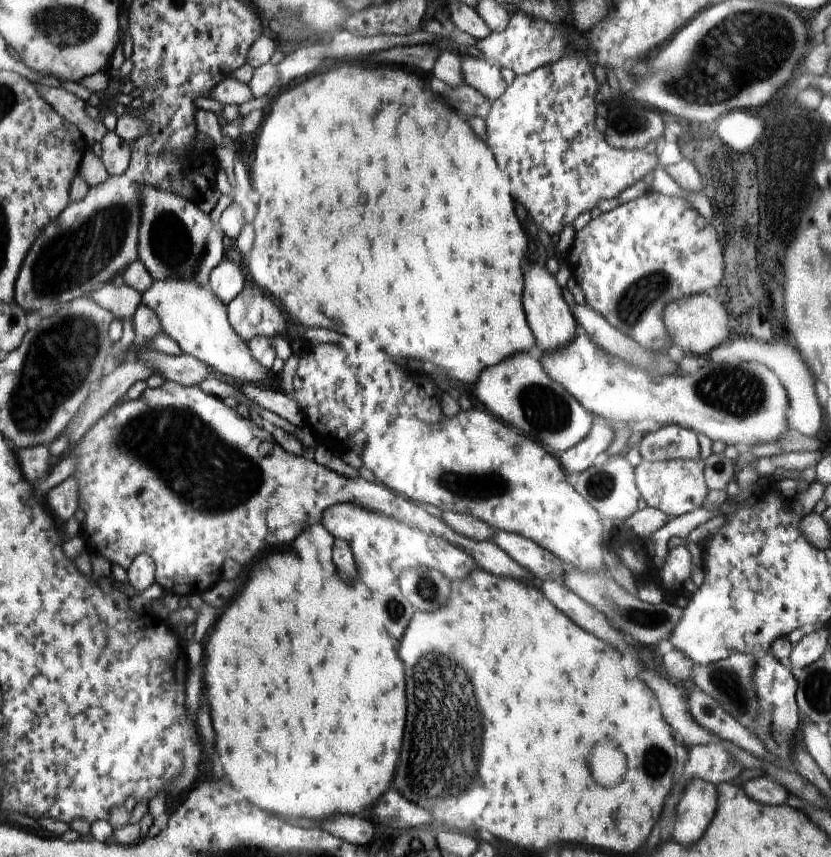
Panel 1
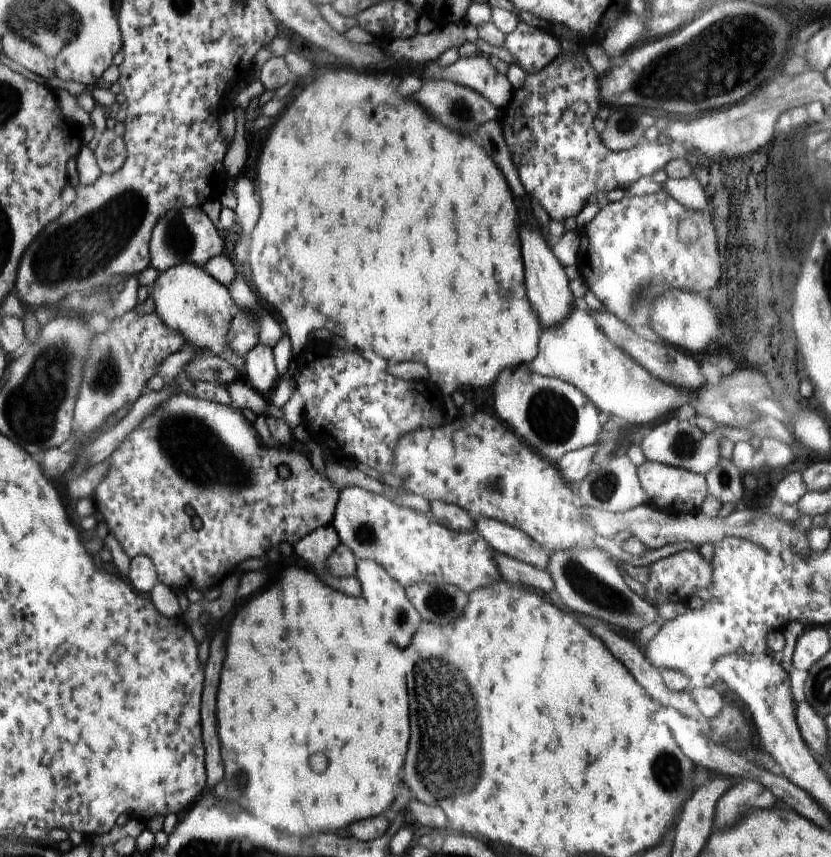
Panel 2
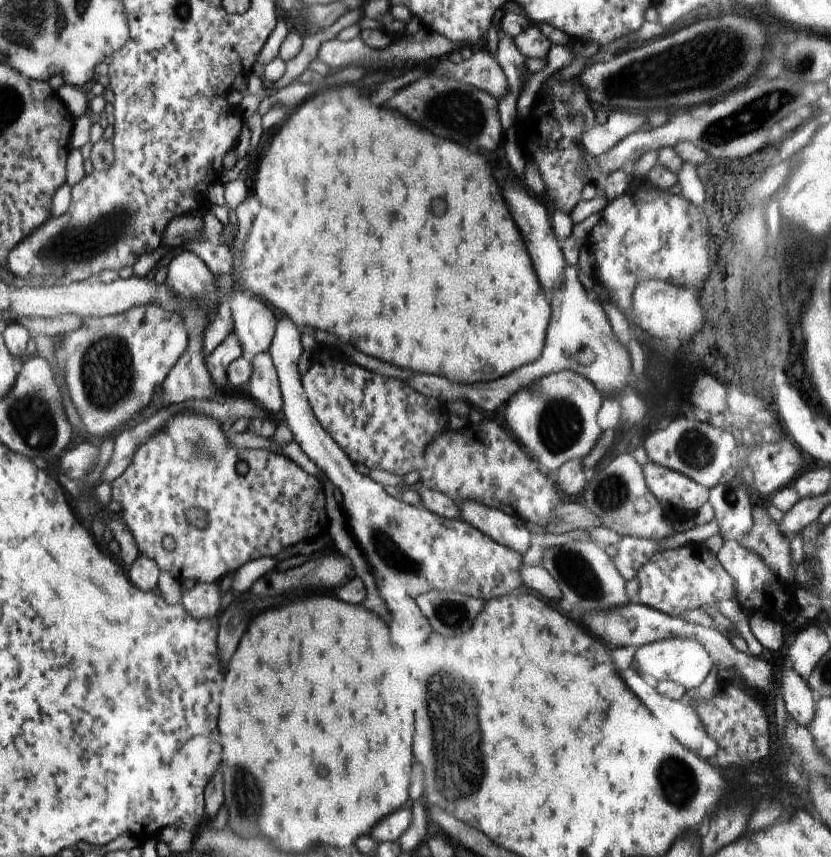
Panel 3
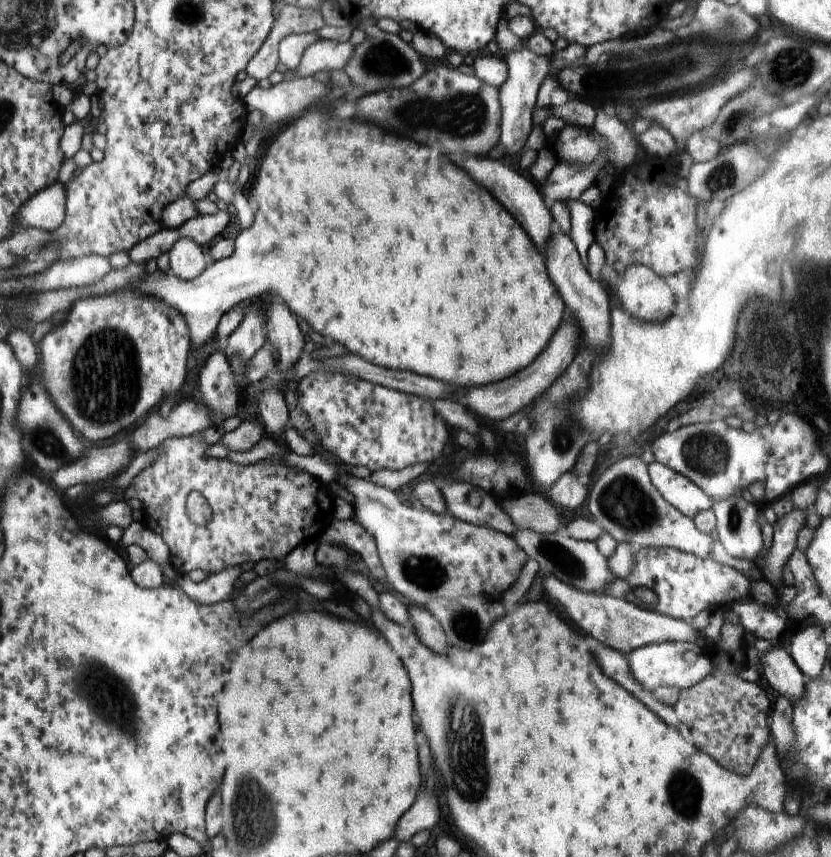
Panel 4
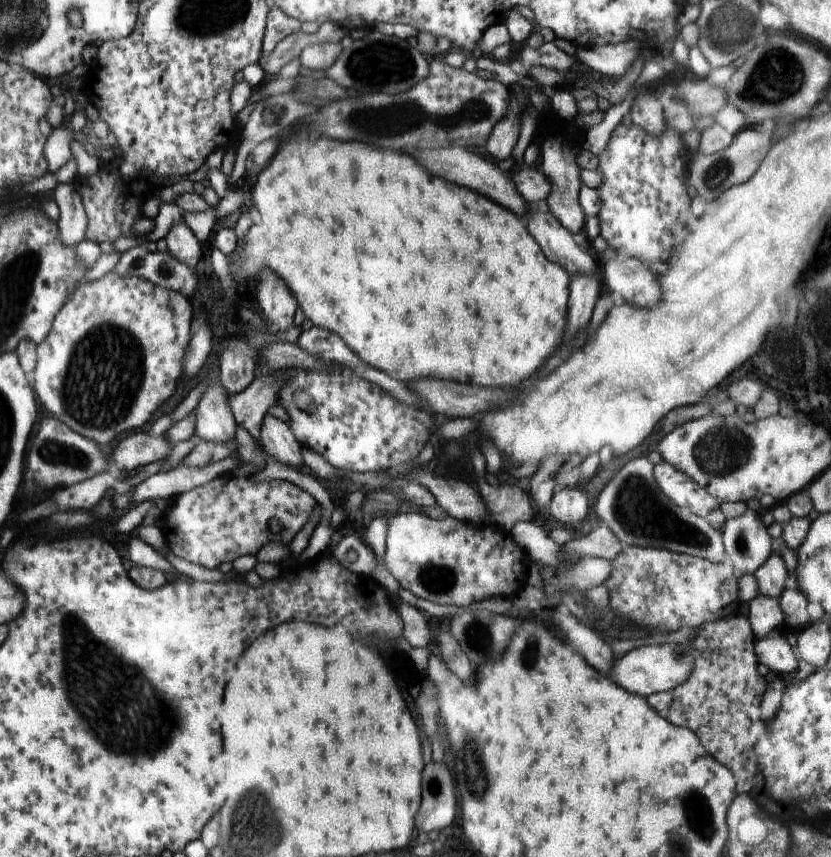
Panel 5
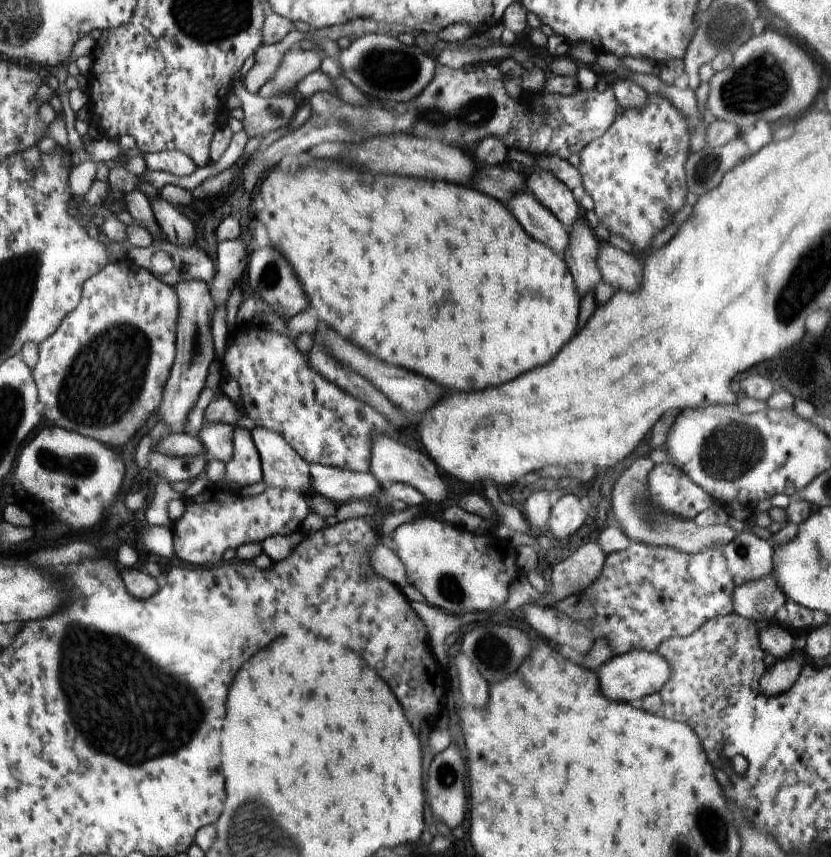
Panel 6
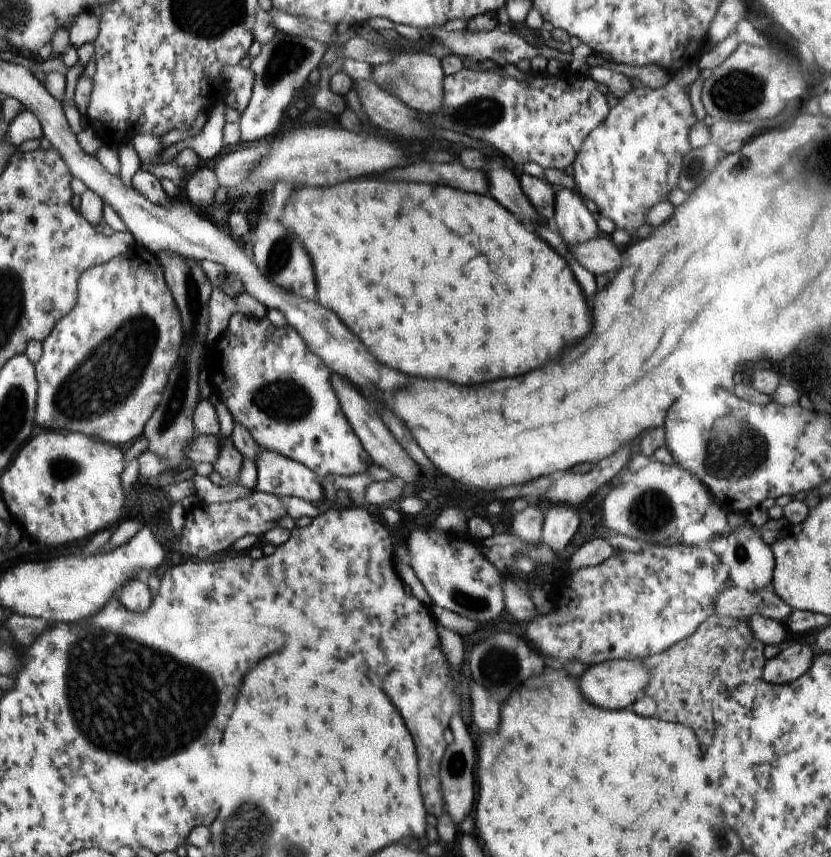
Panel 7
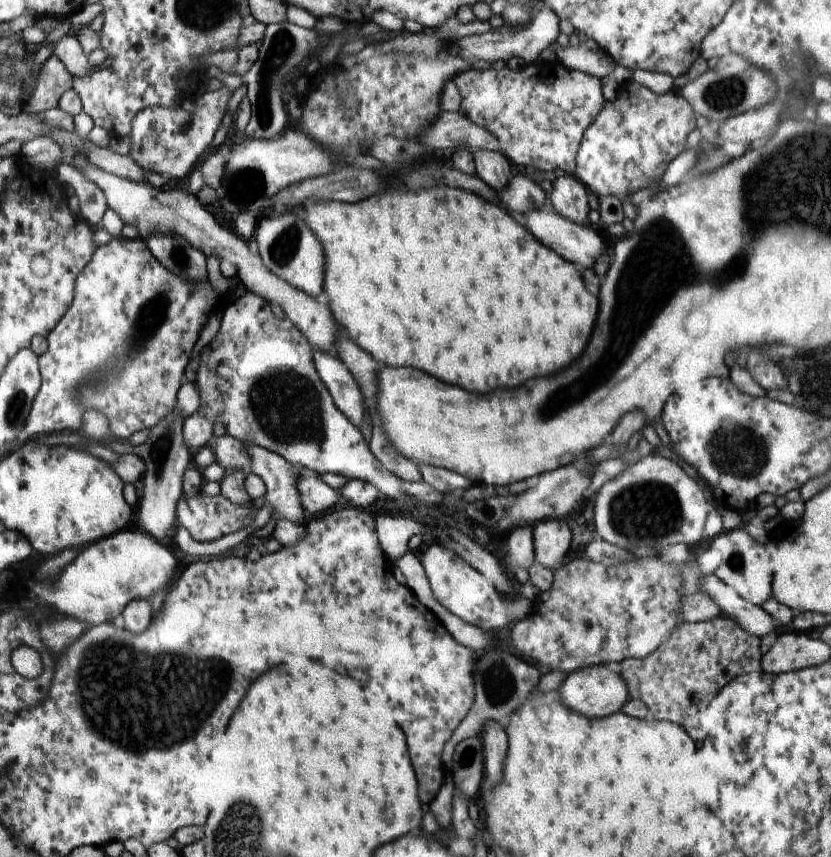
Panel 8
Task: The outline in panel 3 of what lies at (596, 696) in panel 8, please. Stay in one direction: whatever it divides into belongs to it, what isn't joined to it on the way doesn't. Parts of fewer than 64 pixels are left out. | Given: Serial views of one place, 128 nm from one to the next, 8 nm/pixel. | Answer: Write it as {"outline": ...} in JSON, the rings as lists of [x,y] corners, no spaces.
{"outline":[[[668,636],[661,641],[644,644],[638,647],[633,658],[643,674],[650,674],[656,681],[674,680],[687,691],[698,688],[710,674],[713,665],[706,648],[690,636]]]}

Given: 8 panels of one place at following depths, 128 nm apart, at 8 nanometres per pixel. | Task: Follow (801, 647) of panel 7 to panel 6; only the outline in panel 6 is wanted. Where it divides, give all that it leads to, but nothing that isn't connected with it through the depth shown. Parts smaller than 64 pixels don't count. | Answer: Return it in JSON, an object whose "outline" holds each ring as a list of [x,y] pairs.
{"outline":[[[796,651],[790,658],[777,660],[773,666],[765,667],[760,679],[762,692],[766,696],[778,696],[782,692],[788,692],[796,678],[803,669],[803,653]]]}

